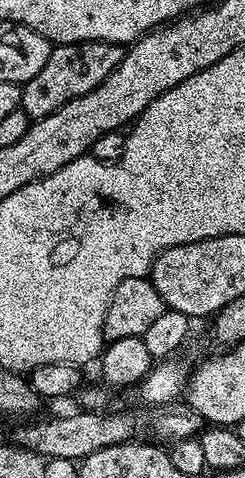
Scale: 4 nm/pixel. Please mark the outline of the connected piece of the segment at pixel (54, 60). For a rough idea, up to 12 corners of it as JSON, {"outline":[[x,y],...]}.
{"outline":[[56,45],[20,90],[29,119],[94,91],[125,46]]}

